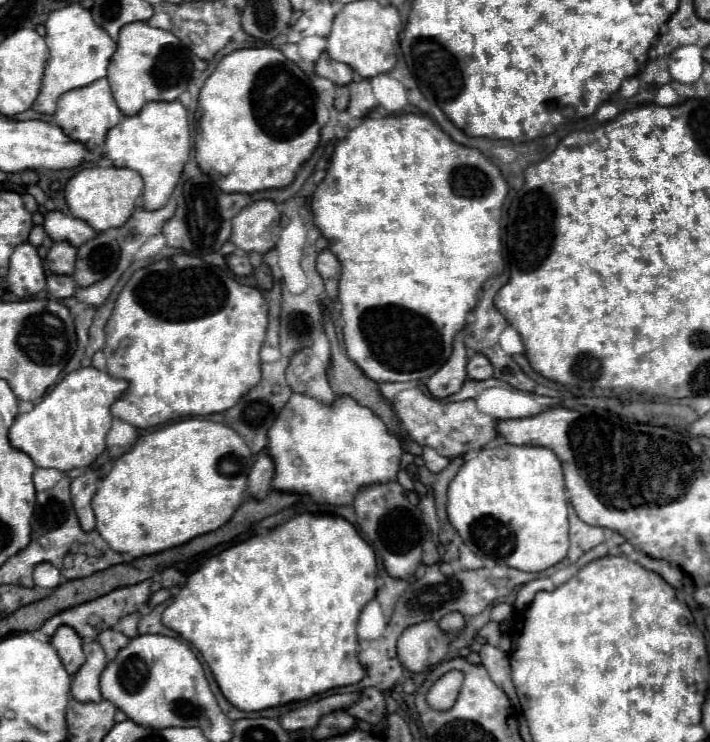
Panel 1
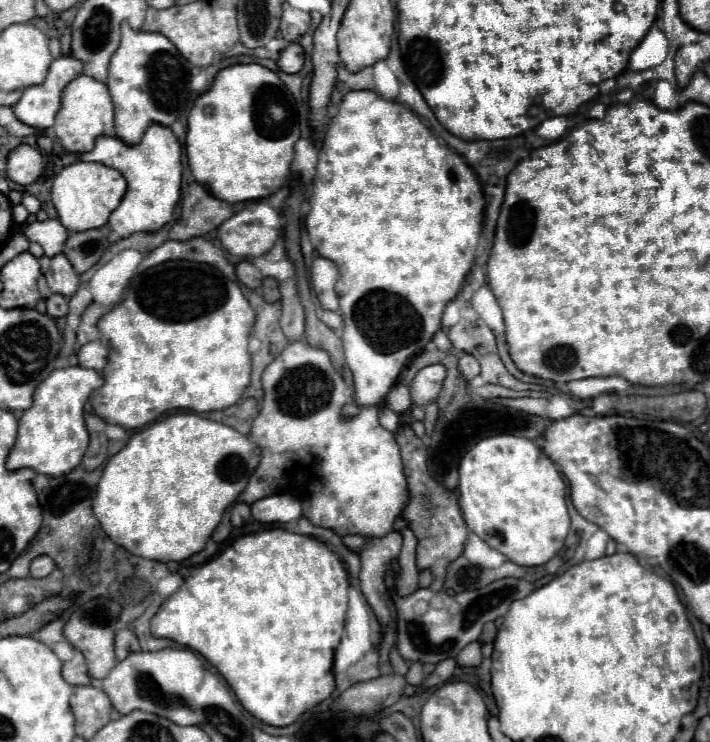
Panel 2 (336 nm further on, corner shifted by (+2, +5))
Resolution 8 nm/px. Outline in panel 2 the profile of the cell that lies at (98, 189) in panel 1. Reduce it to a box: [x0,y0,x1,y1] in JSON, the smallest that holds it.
[51,162,127,232]

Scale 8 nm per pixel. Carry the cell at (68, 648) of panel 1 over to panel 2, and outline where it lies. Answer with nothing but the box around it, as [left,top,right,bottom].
[61,650,91,686]

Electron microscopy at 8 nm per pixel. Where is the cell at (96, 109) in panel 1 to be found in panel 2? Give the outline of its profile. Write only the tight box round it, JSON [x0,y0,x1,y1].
[53,76,115,152]

